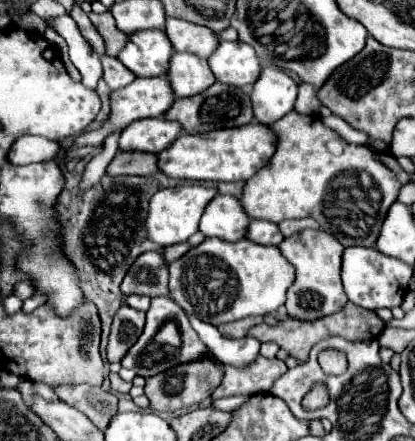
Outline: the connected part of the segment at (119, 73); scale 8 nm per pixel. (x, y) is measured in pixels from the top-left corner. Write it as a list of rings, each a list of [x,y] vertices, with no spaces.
[[[102,54],[100,62],[104,66],[104,80],[106,80],[106,84],[108,84],[110,90],[124,88],[126,84],[130,84],[136,78],[134,74],[130,74],[130,70],[126,66],[122,66],[122,62],[118,58]]]

